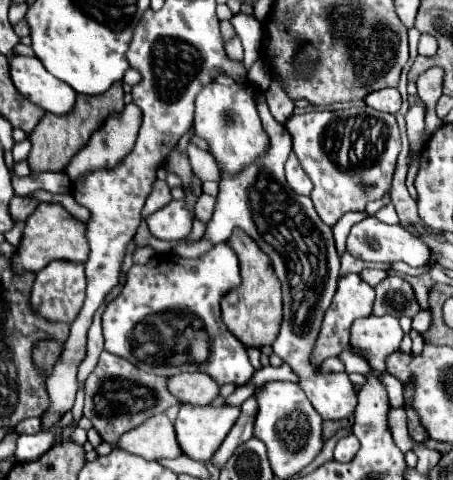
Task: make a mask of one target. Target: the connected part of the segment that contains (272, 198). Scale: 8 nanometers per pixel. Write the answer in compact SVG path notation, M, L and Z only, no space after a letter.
M259 96L257 110L263 128L269 134L271 150L263 160L259 158L241 174L221 176L217 206L203 238L219 244L227 240L227 236L231 236L235 228L241 228L259 244L259 248L263 248L263 252L269 254L283 290L283 324L277 340L273 342L273 352L281 356L283 362L287 362L301 378L299 386L323 420L343 420L355 414L357 392L351 380L345 372L323 376L315 366L307 364L307 358L319 334L323 314L335 296L339 280L339 254L335 248L333 228L321 224L309 196L299 196L287 184L283 164L291 152L291 136L279 122L273 120L269 108L261 100L263 96Z

